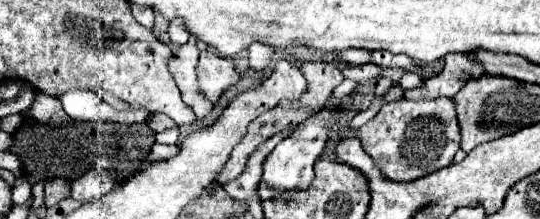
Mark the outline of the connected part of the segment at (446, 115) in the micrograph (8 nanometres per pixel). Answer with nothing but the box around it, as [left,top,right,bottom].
[338,98,460,182]

